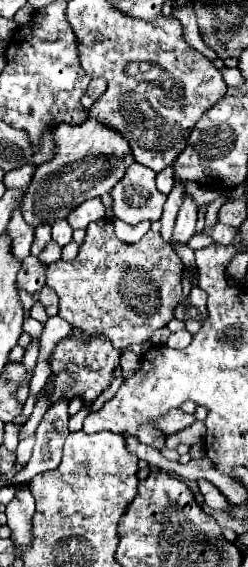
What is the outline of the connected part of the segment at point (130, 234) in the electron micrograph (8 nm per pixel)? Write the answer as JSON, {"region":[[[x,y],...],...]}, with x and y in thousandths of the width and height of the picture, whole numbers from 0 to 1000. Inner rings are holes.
{"region":[[[468,384],[452,395],[468,402],[468,416],[484,423],[500,423],[500,427],[548,427],[548,423],[565,423],[605,406],[605,392],[565,392],[565,395],[524,399],[524,395],[508,395],[508,392]]]}

